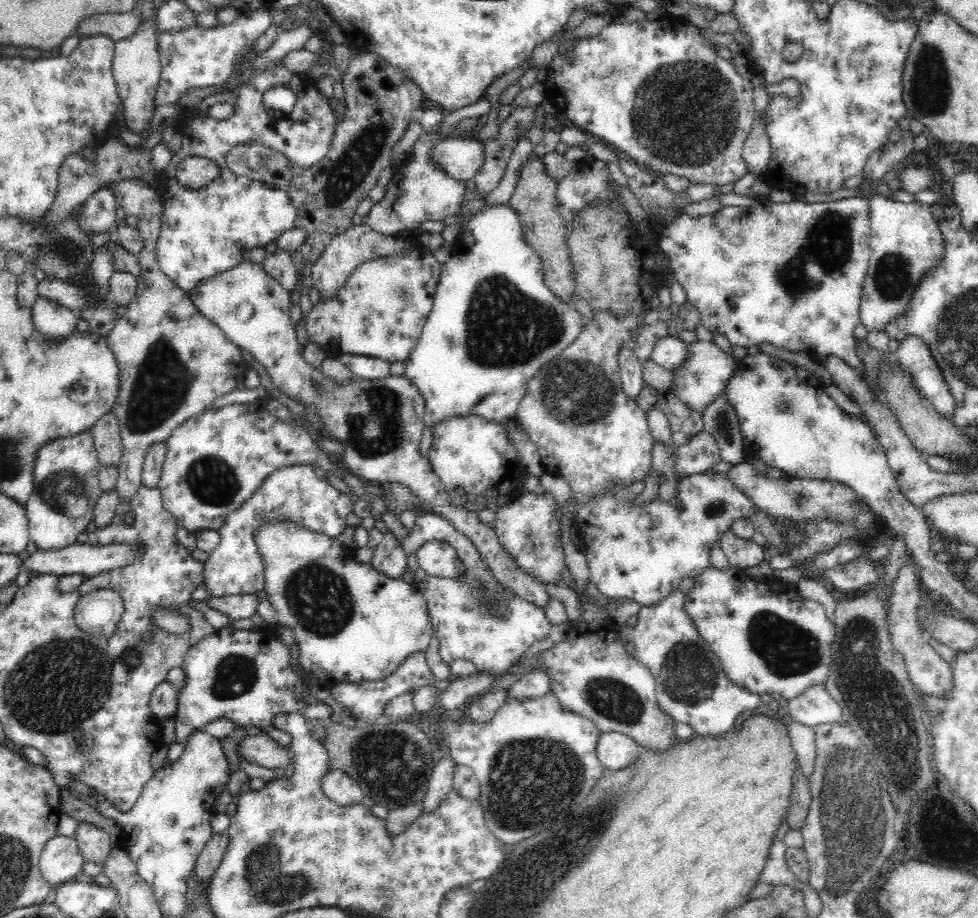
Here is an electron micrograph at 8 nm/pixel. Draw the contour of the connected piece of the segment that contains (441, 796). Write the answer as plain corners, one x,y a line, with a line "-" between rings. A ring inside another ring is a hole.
452,757
442,758
434,765
430,782
428,782
428,790
424,800
421,802
422,813
433,813
440,803
447,799
450,792
453,791
453,774
454,761

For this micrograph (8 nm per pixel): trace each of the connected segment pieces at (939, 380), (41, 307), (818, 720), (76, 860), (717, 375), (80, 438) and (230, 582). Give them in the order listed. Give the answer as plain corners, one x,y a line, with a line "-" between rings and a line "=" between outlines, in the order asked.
908,336
899,342
895,359
911,374
918,392
928,398
942,416
952,419
954,397
928,345
916,336
=
37,297
31,308
32,325
50,343
59,343
77,330
78,312
=
826,684
809,687
804,693
788,701
792,719
799,724
816,727
842,720
840,706
826,691
=
54,836
46,842
39,858
39,867
44,880
54,887
82,872
84,857
75,837
=
698,339
696,343
689,345
689,357
685,363
673,372
675,384
669,391
673,392
686,406
700,413
728,384
732,372
735,372
738,366
737,360
728,357
716,344
=
86,428
86,430
79,432
74,436
51,439
50,442
46,443
47,444
44,447
41,447
39,449
39,452
36,454
36,460
34,460
32,472
32,482
34,483
34,486
32,488
32,494
30,495
30,498
28,498
28,502
25,504
25,513
27,514
27,521
29,526
29,540
32,540
32,542
34,542
38,551
58,550
76,543
78,535
82,534
86,530
86,527
93,519
95,504
97,503
97,500
101,495
101,489
98,487
99,462
97,457
97,451
95,450
95,442
93,439
93,432
91,431
91,428
=
311,465
280,467
264,479
260,488
248,500
245,500
238,510
233,510
226,517
224,524
217,530
220,533
220,542
203,562
202,566
203,585
208,589
210,597
224,598
236,595
244,596
245,594
264,594
264,563
262,563
262,559
260,559
260,555
256,551
256,543
254,543
252,536
254,530
264,522
293,520
308,530
325,534
330,538
336,538
339,534
342,534
346,528
346,516
352,511
353,503
346,493
331,486
328,480
321,480
313,471

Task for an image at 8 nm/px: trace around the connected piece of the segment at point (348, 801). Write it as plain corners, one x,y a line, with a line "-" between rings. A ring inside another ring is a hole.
330,770
323,776
323,779
324,795
336,804
351,808
355,804
362,803
364,796
361,789
342,771

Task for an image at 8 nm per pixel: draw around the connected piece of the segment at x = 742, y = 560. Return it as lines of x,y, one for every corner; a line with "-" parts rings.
732,531
722,533
719,538
721,549
728,557
732,567
739,569
758,567
768,553
764,552
763,546
758,545
754,539
741,539
736,537

